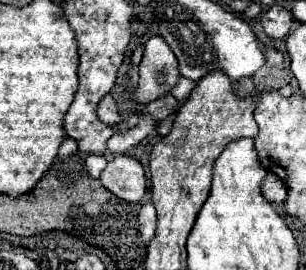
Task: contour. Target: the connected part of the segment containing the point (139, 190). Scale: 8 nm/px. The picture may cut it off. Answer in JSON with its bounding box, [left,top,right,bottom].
[99,156,147,204]

